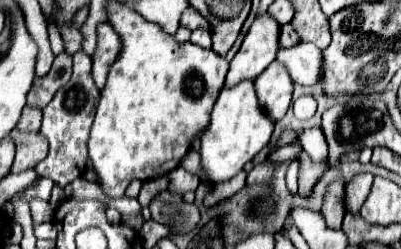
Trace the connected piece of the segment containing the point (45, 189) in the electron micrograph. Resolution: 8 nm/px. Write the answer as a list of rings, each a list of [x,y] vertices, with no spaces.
[[[39,179],[37,185],[31,185],[31,187],[25,189],[23,199],[25,199],[25,201],[31,201],[33,197],[39,197],[39,199],[43,199],[43,201],[49,201],[49,197],[51,197],[51,189],[53,189],[53,183],[51,183],[51,181],[47,181],[47,179]]]

